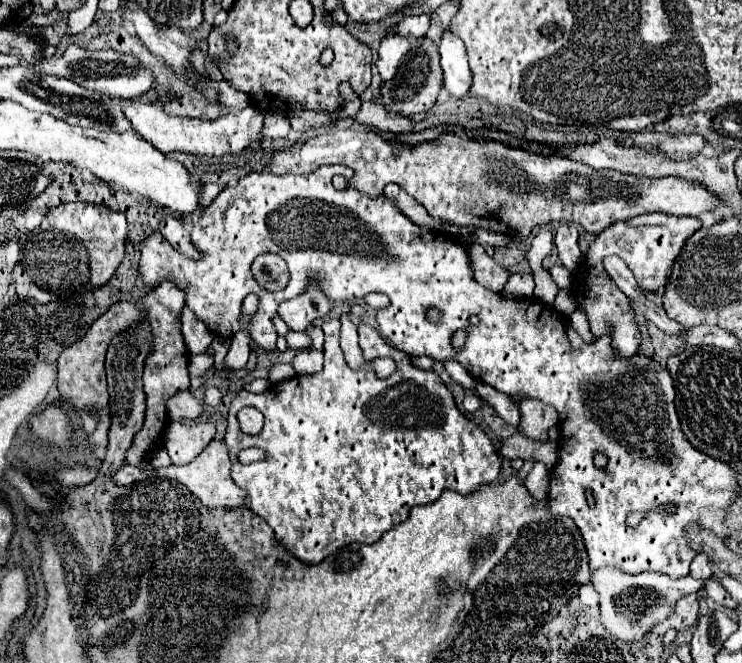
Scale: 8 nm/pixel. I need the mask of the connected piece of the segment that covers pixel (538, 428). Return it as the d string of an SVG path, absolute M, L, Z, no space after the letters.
M525 399L520 408L520 432L532 440L540 440L558 422L558 414L552 406L540 404L536 399Z

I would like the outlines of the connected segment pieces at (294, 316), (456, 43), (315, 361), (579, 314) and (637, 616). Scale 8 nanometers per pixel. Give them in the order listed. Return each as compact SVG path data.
M310 282L306 292L280 304L278 314L290 330L306 330L306 326L310 326L316 318L322 318L332 310L330 298L318 288L318 284Z
M448 30L444 32L440 40L440 66L444 72L446 90L454 98L466 96L470 90L470 82L472 82L466 50L462 46L462 40L450 34Z
M310 348L310 350L300 350L294 360L292 366L296 370L296 374L314 374L322 370L322 352Z
M576 310L574 314L568 316L570 322L574 322L574 328L580 332L580 336L586 340L586 342L594 342L594 334L590 330L590 324L588 324L588 316L584 310Z
M616 568L594 572L592 582L596 582L596 592L600 594L600 620L606 626L608 634L620 638L620 642L640 642L644 634L666 620L666 614L674 612L674 604L682 596L700 592L704 586L704 580L694 580L692 576L676 580L658 572L642 572L638 576L632 576Z

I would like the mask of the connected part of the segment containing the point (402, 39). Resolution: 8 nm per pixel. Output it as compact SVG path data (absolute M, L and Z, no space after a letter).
M388 36L380 42L376 66L378 66L382 80L390 80L396 74L404 54L408 54L410 50L419 45L421 40L414 36Z

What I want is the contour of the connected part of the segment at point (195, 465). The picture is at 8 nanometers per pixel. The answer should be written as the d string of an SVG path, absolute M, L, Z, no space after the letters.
M213 440L198 456L196 462L190 462L186 466L166 466L166 468L158 468L158 476L166 476L172 480L178 480L180 484L184 484L188 490L192 486L196 486L196 498L200 498L202 504L206 504L208 508L216 508L216 506L244 506L246 504L246 492L242 492L234 480L230 478L230 468L232 468L232 460L228 456L228 446L224 442Z

